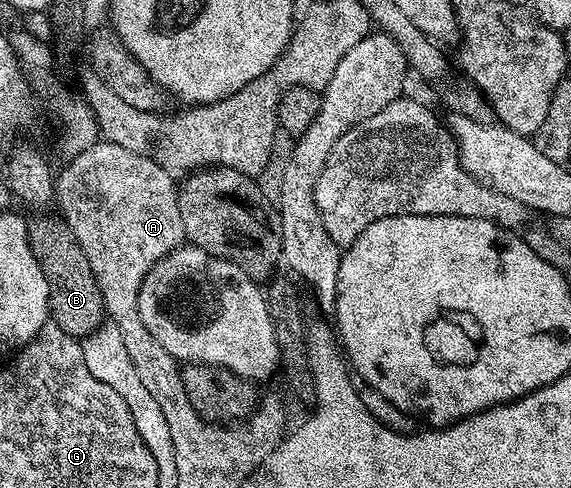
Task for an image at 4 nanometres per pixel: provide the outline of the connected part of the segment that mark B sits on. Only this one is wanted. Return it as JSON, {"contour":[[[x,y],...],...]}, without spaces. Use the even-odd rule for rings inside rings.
{"contour":[[[41,213],[38,219],[28,220],[29,244],[47,281],[52,322],[57,323],[59,329],[63,329],[72,339],[81,341],[85,336],[92,335],[106,318],[104,297],[100,295],[90,262],[80,248],[75,233],[61,217],[45,214],[49,213]]]}

